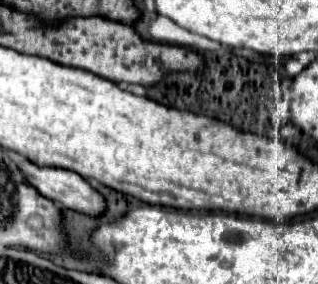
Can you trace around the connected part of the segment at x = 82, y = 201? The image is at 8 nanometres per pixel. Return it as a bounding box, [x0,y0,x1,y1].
[19,161,107,217]

